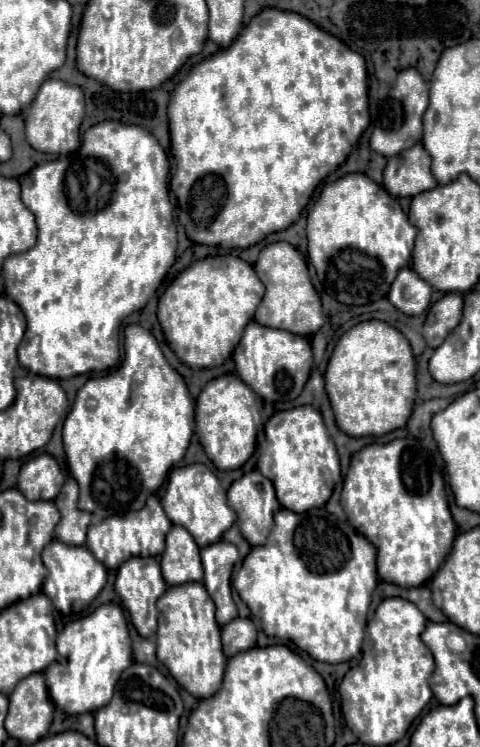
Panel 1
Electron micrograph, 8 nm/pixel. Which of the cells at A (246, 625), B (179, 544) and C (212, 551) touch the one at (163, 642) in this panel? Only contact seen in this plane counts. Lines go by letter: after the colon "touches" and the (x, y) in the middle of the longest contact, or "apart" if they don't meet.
A: touches (221, 643)
B: touches (184, 583)
C: touches (213, 602)

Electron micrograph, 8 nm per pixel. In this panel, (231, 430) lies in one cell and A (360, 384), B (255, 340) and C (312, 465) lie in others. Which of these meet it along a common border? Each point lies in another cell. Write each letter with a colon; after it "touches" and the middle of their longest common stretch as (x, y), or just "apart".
A: apart
B: touches (246, 384)
C: touches (256, 439)

